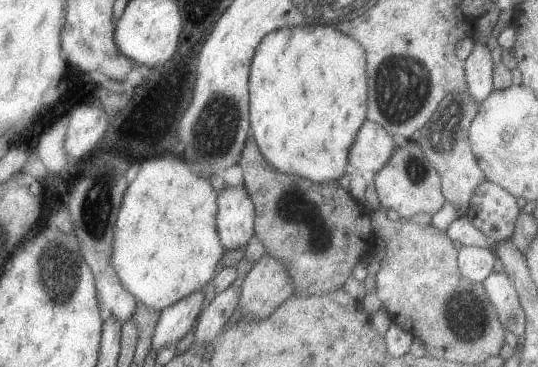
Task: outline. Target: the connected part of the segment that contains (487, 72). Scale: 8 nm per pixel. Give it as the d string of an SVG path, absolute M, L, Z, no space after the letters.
M475 43L464 61L468 92L480 104L493 91L492 54L484 43Z

